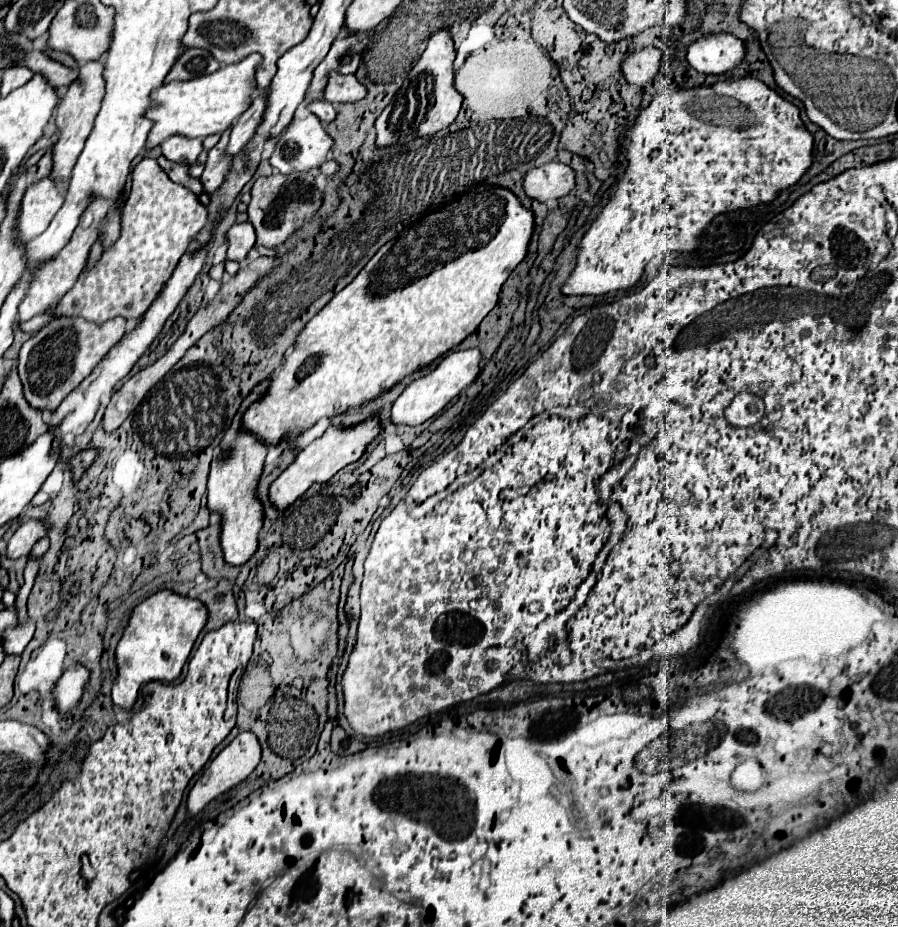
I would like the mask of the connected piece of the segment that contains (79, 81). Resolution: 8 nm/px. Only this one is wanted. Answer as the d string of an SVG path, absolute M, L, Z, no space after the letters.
M104 58L102 60L90 60L86 62L80 70L78 70L78 78L70 84L68 92L64 94L62 102L60 102L60 108L54 116L56 120L56 128L60 130L60 138L54 146L54 166L52 166L52 176L56 176L58 180L68 180L70 178L70 172L84 148L84 142L92 130L92 124L94 124L94 118L100 110L100 104L102 104L102 98L104 98L104 86L106 80L104 80Z

